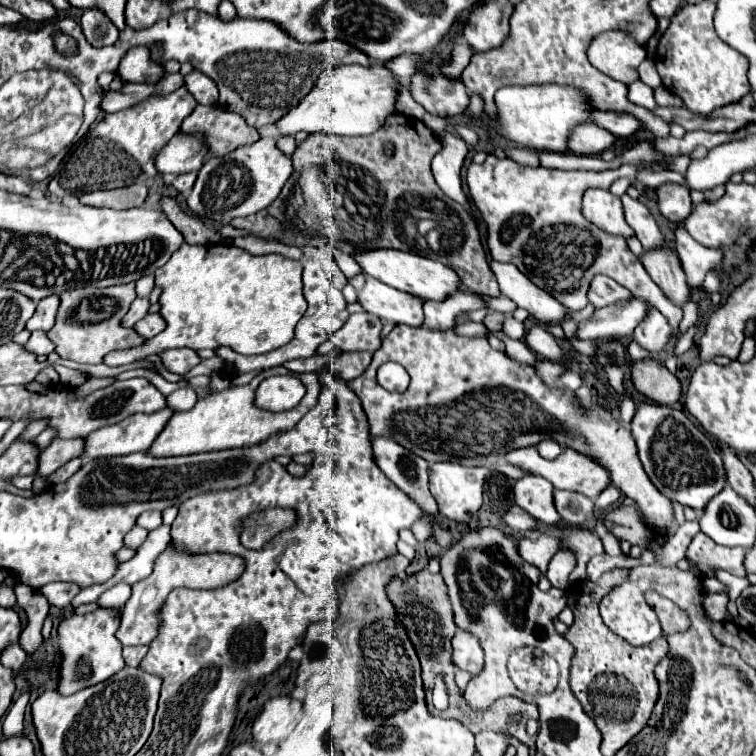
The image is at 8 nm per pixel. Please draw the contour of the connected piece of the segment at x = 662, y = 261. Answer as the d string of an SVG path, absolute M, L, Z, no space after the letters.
M656 247L654 251L646 251L642 255L642 265L650 273L650 277L660 285L660 289L680 307L688 299L686 275L682 271L680 257L670 247Z

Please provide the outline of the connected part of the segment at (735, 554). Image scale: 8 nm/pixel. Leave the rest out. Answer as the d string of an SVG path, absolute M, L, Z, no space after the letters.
M698 533L692 539L686 555L698 565L702 575L714 575L714 569L724 569L732 575L746 577L746 571L742 565L746 549L722 547L722 545L710 541L710 537L706 537L704 533Z

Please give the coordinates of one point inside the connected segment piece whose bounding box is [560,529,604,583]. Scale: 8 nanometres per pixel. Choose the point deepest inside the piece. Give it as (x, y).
(586, 544)

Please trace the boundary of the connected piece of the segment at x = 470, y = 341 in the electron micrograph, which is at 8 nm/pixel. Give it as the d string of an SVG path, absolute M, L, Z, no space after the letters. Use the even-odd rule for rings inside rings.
M396 325L394 331L384 339L384 345L374 353L374 359L366 373L362 373L358 379L350 381L350 387L360 397L362 407L368 415L372 437L394 437L402 447L410 449L412 453L420 455L428 463L434 461L458 461L462 465L474 465L474 457L482 455L500 455L508 453L518 447L526 445L538 445L544 439L554 439L562 447L572 447L582 453L588 453L588 457L594 457L610 469L614 485L622 489L626 497L632 497L636 505L642 509L642 515L646 521L650 521L650 527L656 533L666 533L666 537L674 531L674 519L672 519L672 505L670 499L664 497L650 477L644 473L644 467L636 453L636 443L626 427L618 423L608 411L590 405L588 409L578 403L576 395L568 389L556 389L550 391L534 373L534 369L526 363L520 363L512 357L508 357L504 351L494 351L486 337L462 337L452 329L446 331L432 331L426 327L408 327L408 325ZM396 361L400 363L408 375L412 375L410 385L404 393L392 393L378 385L376 371L382 363Z

